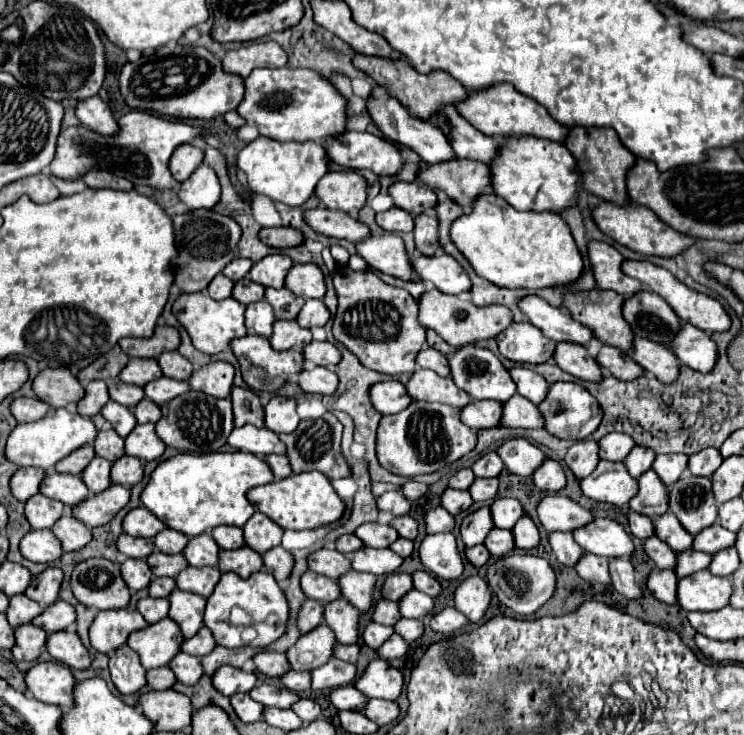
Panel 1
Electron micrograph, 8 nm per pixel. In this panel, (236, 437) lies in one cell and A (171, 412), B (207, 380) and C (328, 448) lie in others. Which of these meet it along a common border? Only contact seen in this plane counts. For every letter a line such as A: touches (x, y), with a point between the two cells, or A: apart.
A: touches (229, 434)
B: apart
C: touches (283, 443)

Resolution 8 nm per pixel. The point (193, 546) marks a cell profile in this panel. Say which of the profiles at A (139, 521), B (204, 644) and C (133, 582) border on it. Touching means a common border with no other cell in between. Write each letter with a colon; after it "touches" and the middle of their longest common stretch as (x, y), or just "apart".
A: apart
B: apart
C: apart

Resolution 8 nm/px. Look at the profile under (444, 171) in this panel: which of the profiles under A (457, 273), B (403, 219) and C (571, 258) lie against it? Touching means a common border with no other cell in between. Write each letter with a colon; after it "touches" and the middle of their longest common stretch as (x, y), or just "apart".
A: apart
B: apart
C: touches (477, 198)

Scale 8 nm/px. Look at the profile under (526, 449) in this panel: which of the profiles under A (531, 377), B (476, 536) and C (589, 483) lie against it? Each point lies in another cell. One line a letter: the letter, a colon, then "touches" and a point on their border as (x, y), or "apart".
A: apart
B: apart
C: apart

